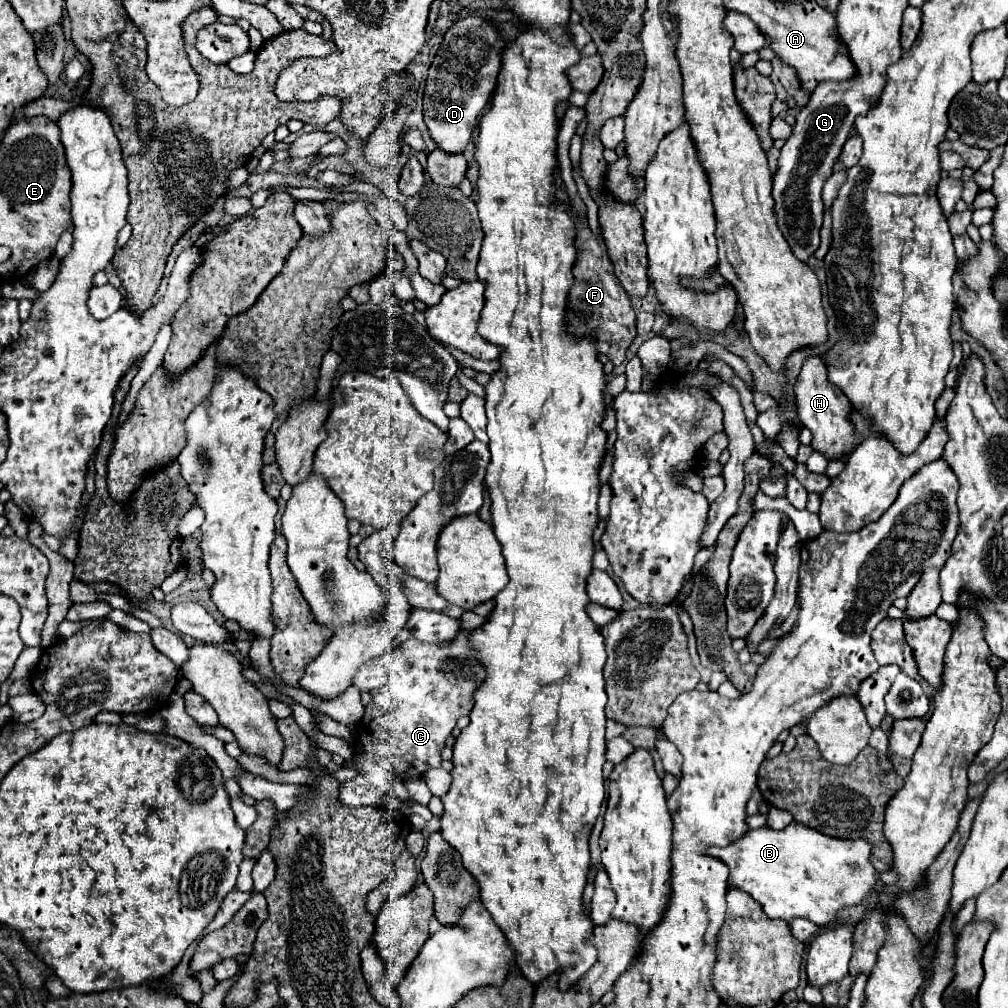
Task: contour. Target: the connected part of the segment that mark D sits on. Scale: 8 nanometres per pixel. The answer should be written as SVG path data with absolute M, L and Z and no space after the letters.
M479 17L461 19L447 29L445 39L429 67L429 77L427 77L425 95L423 95L423 119L431 133L431 139L435 141L437 147L441 147L441 151L449 151L451 155L457 155L457 153L463 153L465 145L471 141L473 127L477 125L477 117L487 107L497 87L503 47L505 47L505 41L501 41L501 37L497 35L497 29Z

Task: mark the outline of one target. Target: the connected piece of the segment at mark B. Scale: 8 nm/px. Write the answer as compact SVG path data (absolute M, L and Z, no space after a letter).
M791 823L781 831L769 827L749 831L723 849L711 847L709 855L729 865L729 885L757 899L771 919L803 917L819 927L833 923L841 909L863 905L879 881L877 869L869 863L869 841L827 837L801 823Z

